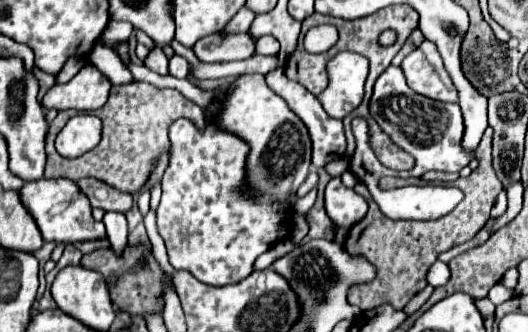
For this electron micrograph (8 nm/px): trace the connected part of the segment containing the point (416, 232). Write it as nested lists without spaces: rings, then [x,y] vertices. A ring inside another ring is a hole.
[[[483,139],[483,145],[477,147],[475,155],[477,155],[479,167],[473,169],[469,177],[459,177],[457,181],[453,181],[453,185],[465,193],[463,201],[451,213],[447,213],[445,217],[439,217],[439,219],[393,221],[381,213],[363,183],[358,182],[355,185],[355,191],[367,199],[369,209],[367,215],[349,229],[347,239],[345,239],[345,249],[355,255],[357,253],[365,255],[371,263],[375,263],[377,277],[369,283],[355,285],[355,289],[351,289],[349,299],[353,305],[357,305],[361,311],[367,311],[367,309],[387,301],[395,309],[403,309],[411,297],[415,297],[421,289],[425,289],[427,271],[437,261],[439,253],[443,253],[459,243],[465,243],[487,223],[489,211],[495,203],[495,197],[503,189],[501,183],[497,181],[497,177],[493,175],[495,171],[491,167],[491,139]],[[481,179],[485,179],[485,183],[481,183]],[[397,259],[405,259],[405,261],[401,261],[401,273],[397,273]]]

